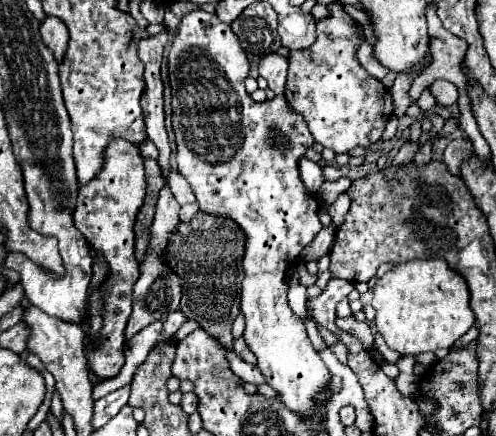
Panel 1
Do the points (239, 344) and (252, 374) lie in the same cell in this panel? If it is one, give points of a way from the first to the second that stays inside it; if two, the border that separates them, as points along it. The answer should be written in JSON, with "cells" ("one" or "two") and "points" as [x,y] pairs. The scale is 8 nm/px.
{"cells":"two","points":[[233,350],[234,353],[236,353],[236,355],[238,355],[238,357],[240,357],[243,361],[246,361],[251,365],[257,365]]}

